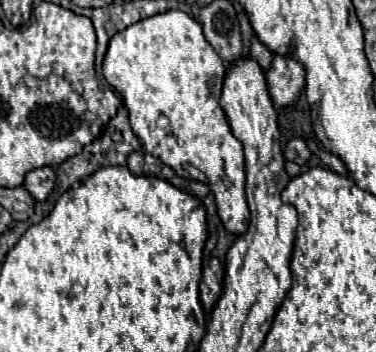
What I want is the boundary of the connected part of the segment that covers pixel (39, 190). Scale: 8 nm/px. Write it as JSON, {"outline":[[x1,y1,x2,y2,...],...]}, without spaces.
{"outline":[[45,166,45,168,37,168,37,170,29,170,25,174,25,190,39,202,43,202,47,198,47,194,53,190,53,178,55,178,55,172]]}

